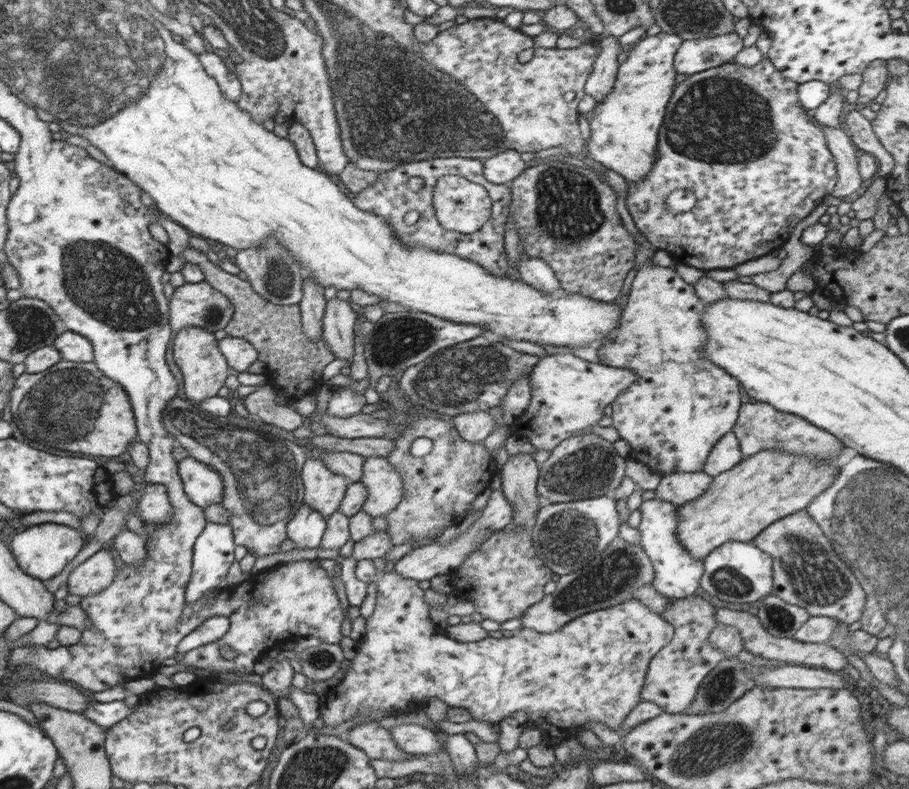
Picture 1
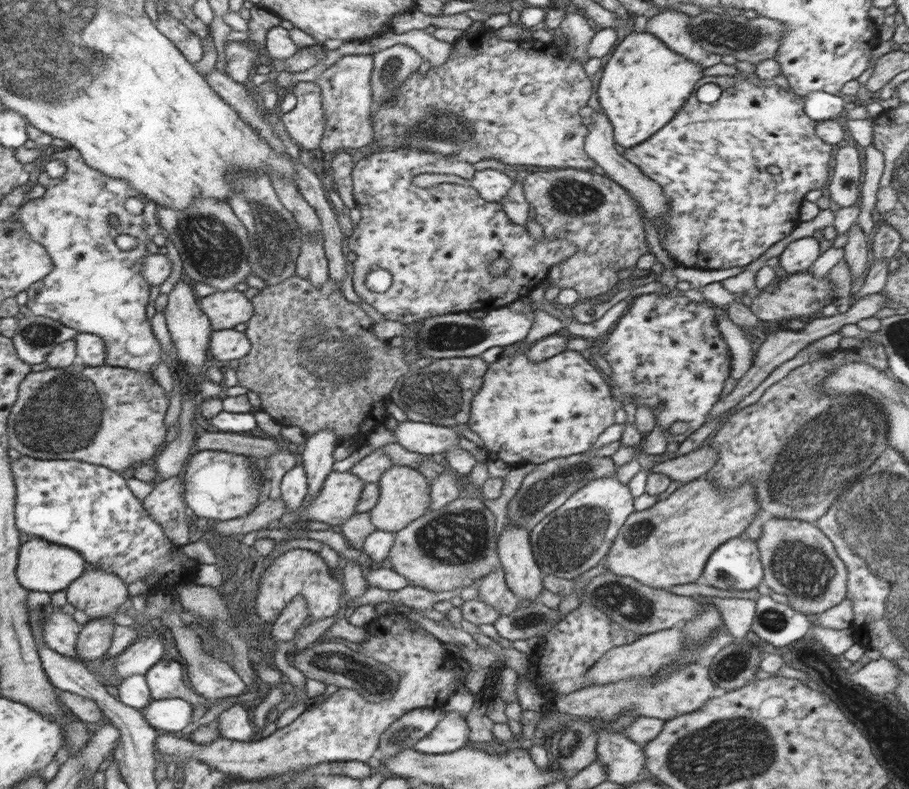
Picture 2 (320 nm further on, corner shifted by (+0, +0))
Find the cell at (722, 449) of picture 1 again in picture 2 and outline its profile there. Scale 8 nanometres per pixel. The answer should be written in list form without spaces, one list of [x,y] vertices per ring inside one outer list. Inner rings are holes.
[[[706,442],[689,454],[656,463],[649,472],[668,475],[671,480],[687,483],[702,477],[708,469],[714,468],[717,460],[718,453]]]

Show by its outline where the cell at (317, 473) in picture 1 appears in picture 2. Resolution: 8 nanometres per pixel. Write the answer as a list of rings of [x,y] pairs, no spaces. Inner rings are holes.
[[[332,471],[313,502],[298,511],[300,519],[323,522],[337,529],[356,513],[364,487],[365,482],[358,475]]]

